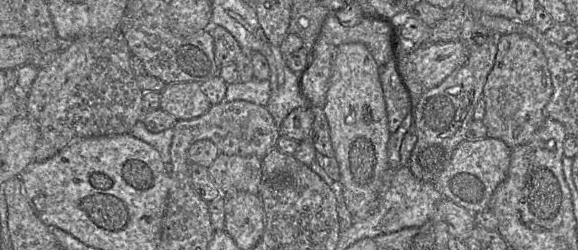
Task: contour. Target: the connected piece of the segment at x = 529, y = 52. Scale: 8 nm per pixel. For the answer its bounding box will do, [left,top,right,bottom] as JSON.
[482,33,552,149]

